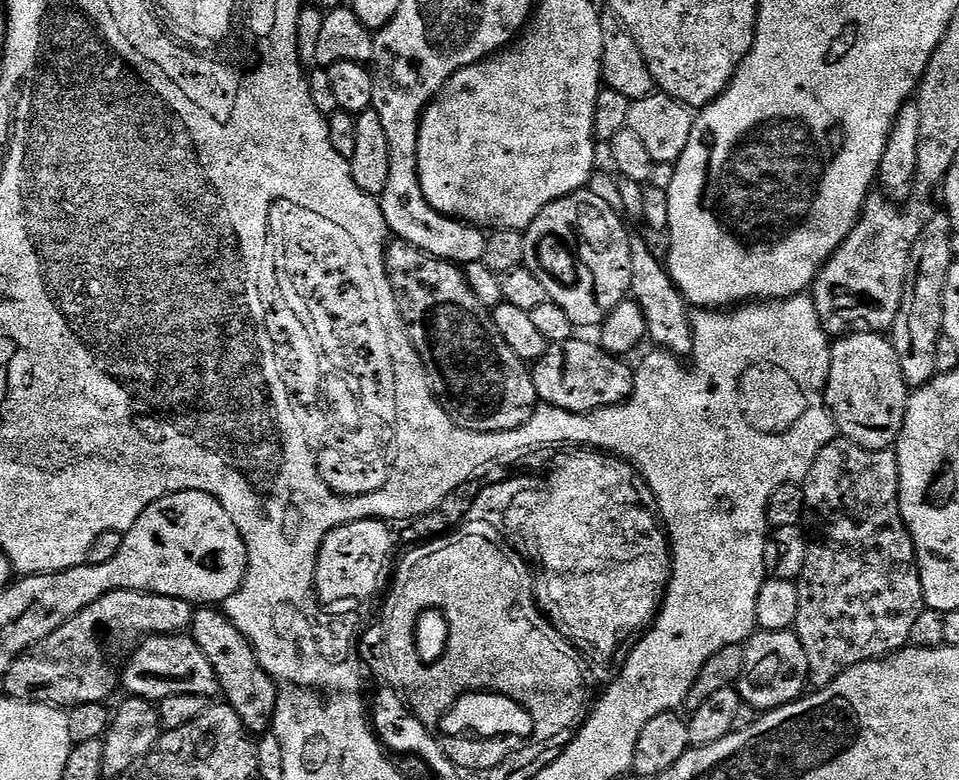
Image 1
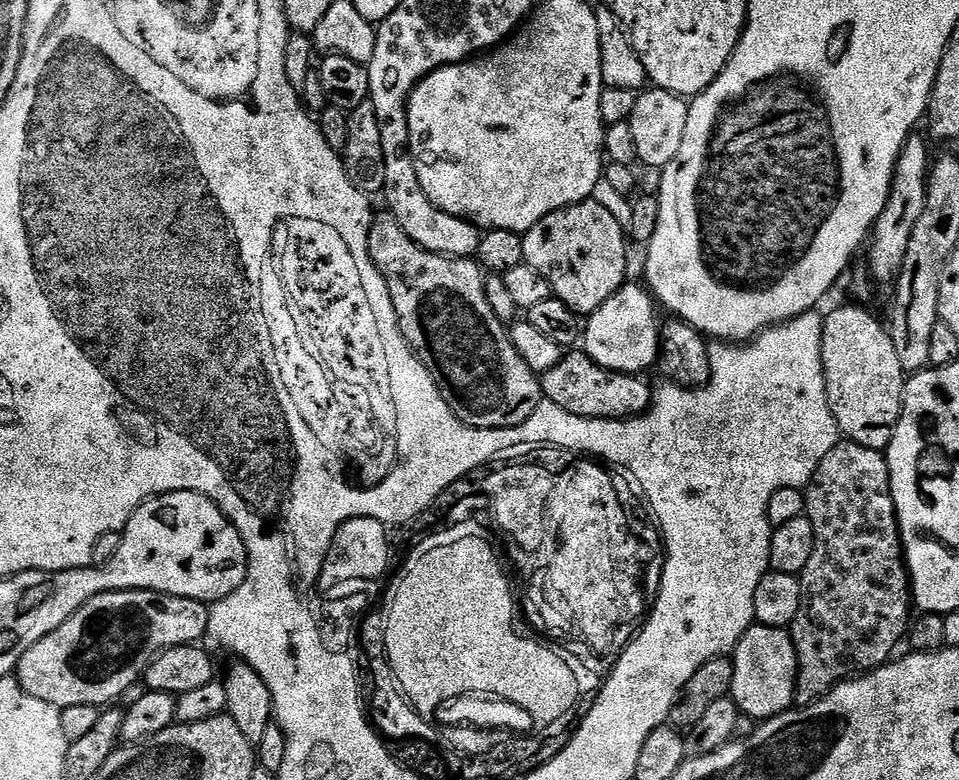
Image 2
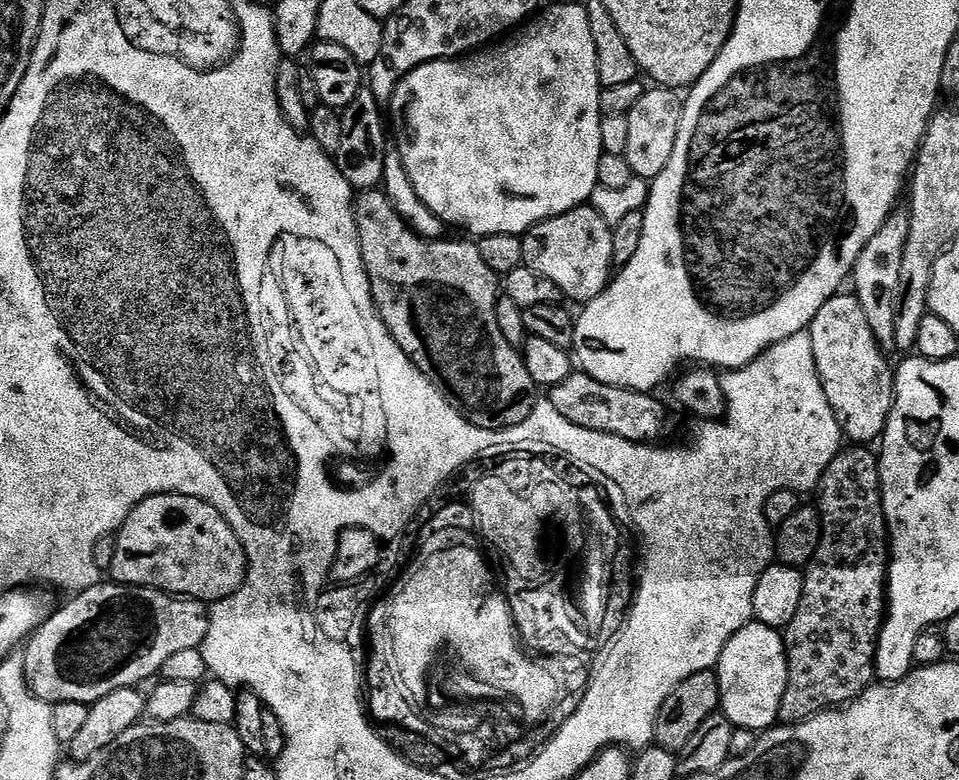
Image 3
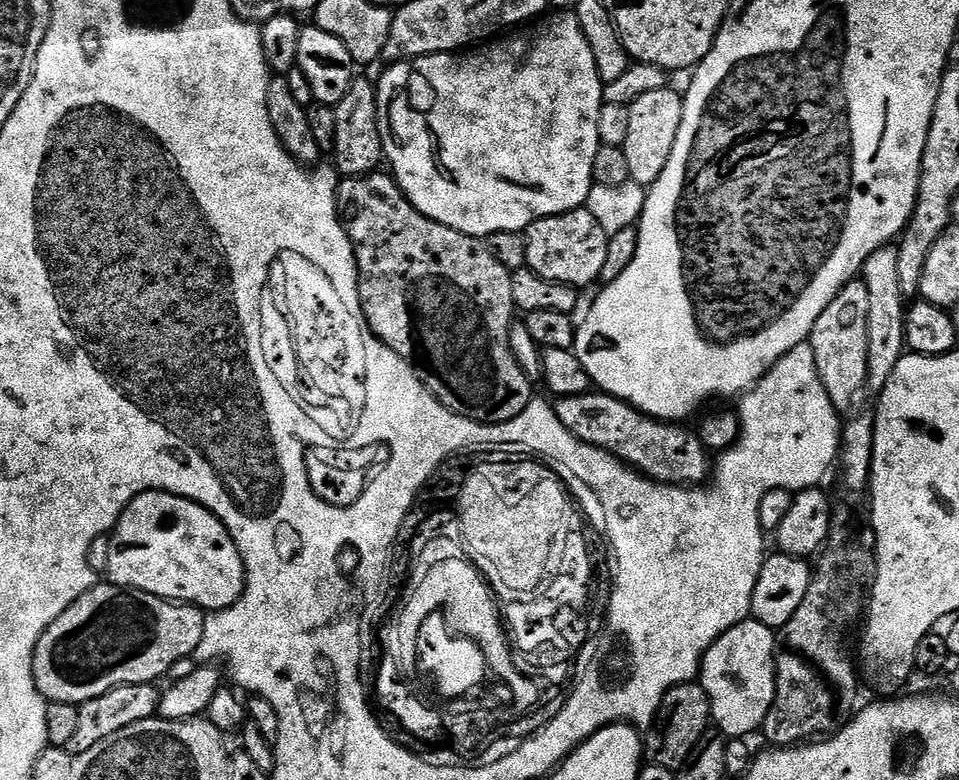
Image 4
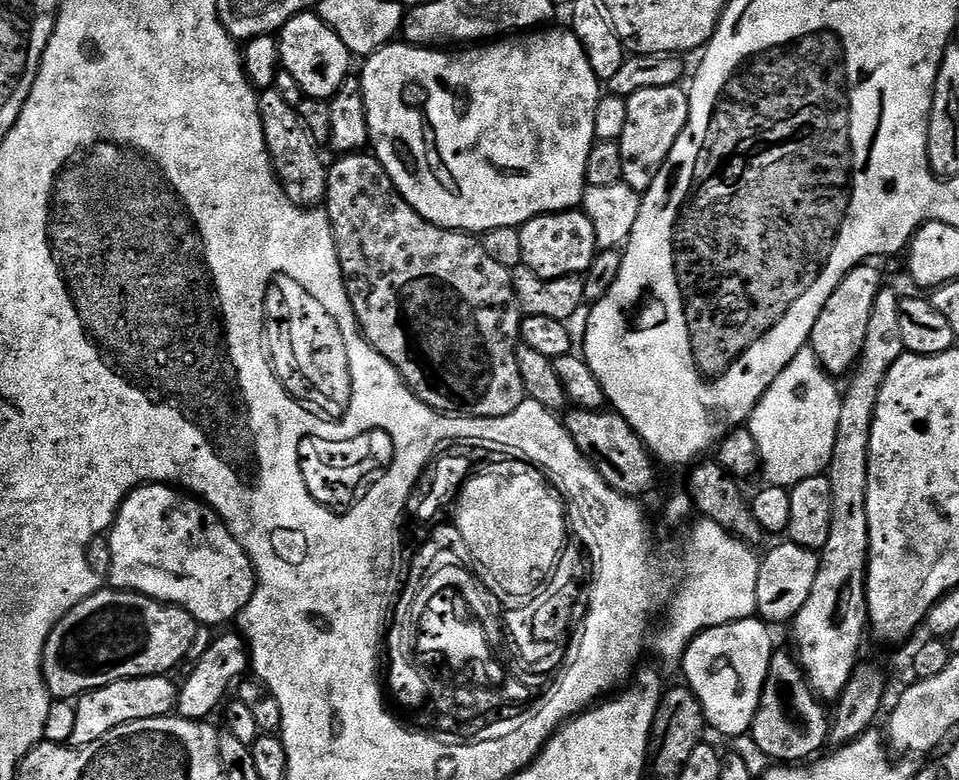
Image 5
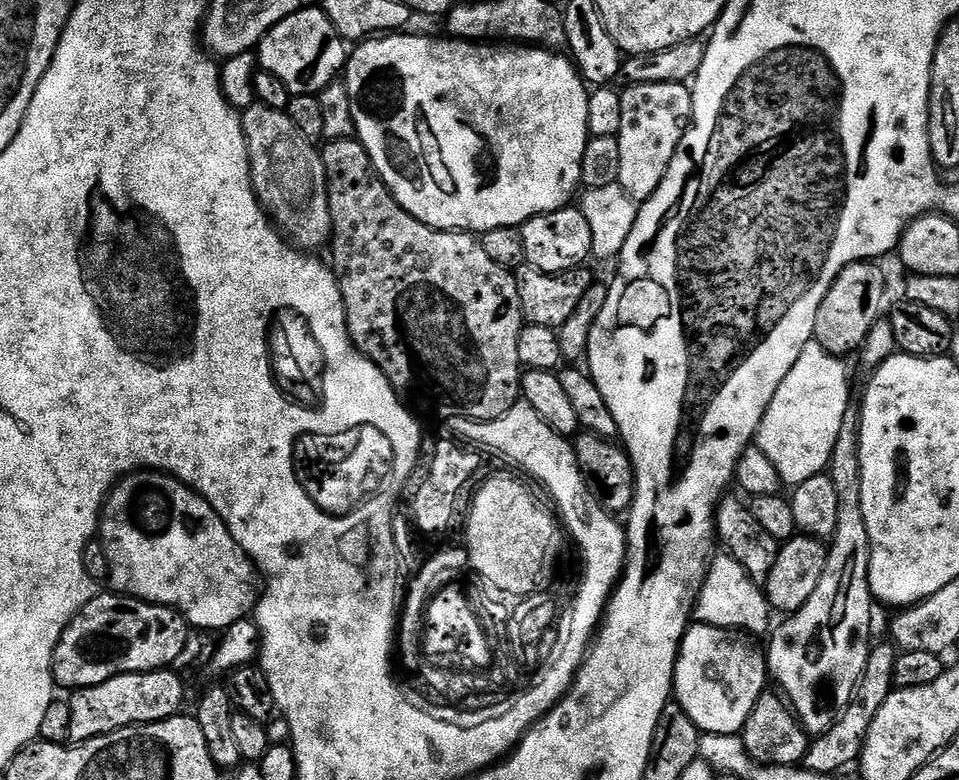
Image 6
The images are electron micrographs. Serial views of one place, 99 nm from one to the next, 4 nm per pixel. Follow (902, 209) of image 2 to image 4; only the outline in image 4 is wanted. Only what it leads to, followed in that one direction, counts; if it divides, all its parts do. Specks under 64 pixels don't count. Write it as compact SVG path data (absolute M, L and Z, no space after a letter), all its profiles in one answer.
M885 246L874 250L874 254L866 258L862 279L870 294L870 314L866 318L868 388L878 394L886 386L890 374L894 374L894 366L898 366L898 362L906 354L904 343L906 297L901 284L898 283L898 247Z

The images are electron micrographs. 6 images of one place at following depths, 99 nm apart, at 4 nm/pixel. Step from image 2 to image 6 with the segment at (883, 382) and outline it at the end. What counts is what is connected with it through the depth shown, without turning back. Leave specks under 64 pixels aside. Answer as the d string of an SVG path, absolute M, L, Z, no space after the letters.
M861 262L844 268L830 286L822 306L818 306L815 343L821 344L832 356L847 357L847 352L859 353L866 334L881 319L884 308L884 272L876 262Z

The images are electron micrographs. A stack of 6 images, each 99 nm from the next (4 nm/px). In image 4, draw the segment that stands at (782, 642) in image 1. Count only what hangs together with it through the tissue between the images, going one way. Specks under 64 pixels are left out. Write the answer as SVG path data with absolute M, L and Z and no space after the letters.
M751 618L726 630L704 652L698 682L712 703L715 727L725 737L748 738L763 725L776 693L776 649L778 636L762 622Z

